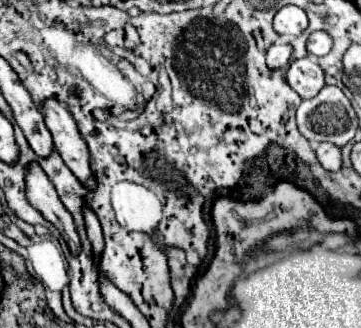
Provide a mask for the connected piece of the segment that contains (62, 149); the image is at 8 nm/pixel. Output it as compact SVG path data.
M45 99L41 103L45 109L45 125L53 137L53 147L59 151L63 163L75 173L75 177L85 185L91 187L95 179L91 179L91 167L89 167L89 149L83 137L79 135L79 129L71 117L71 113L57 101L57 99Z

